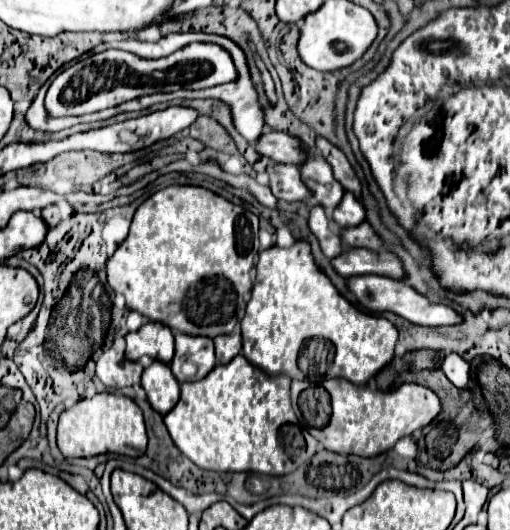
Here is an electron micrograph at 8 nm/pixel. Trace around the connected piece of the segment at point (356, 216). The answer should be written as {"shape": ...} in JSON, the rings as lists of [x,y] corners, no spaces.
{"shape":[[[344,192],[340,204],[334,208],[334,214],[332,214],[334,222],[338,222],[342,228],[350,226],[350,224],[360,224],[364,222],[366,214],[364,214],[364,208],[362,204],[356,200],[356,196],[352,192]]]}

